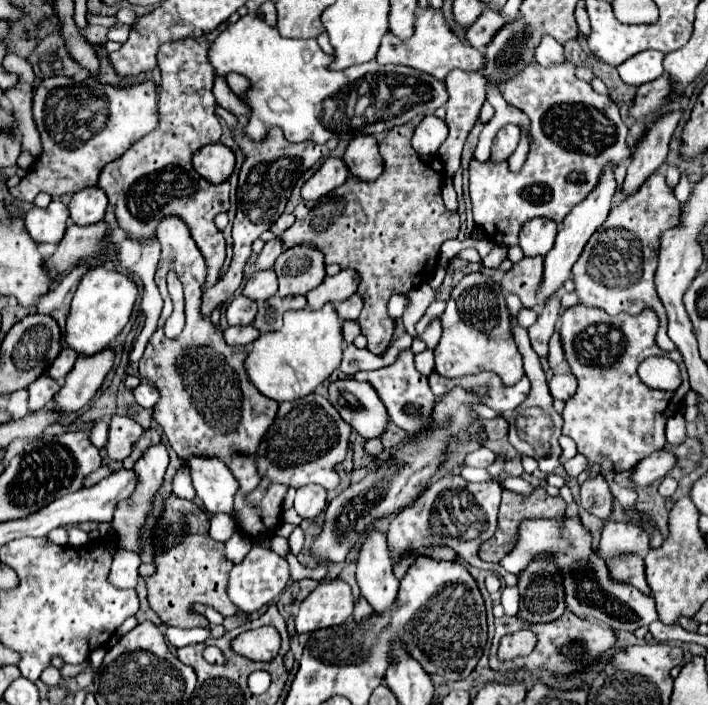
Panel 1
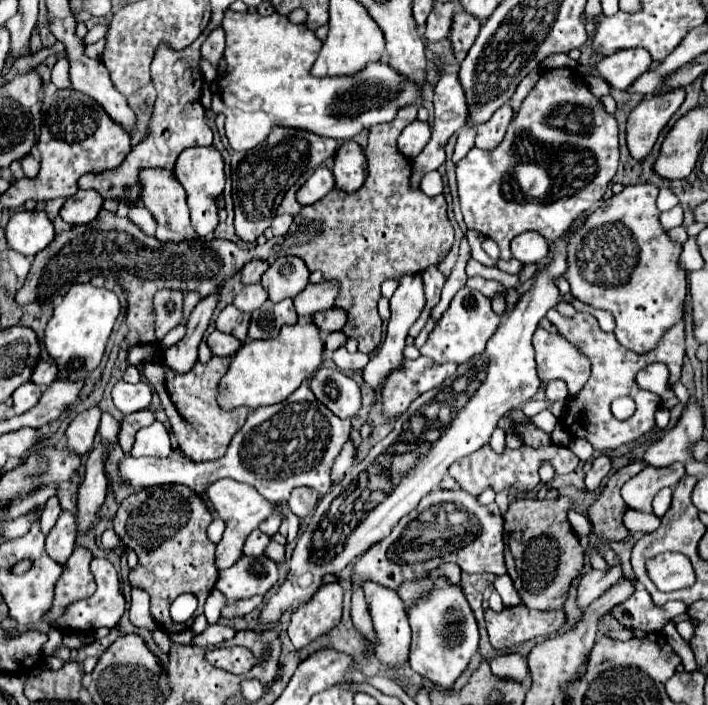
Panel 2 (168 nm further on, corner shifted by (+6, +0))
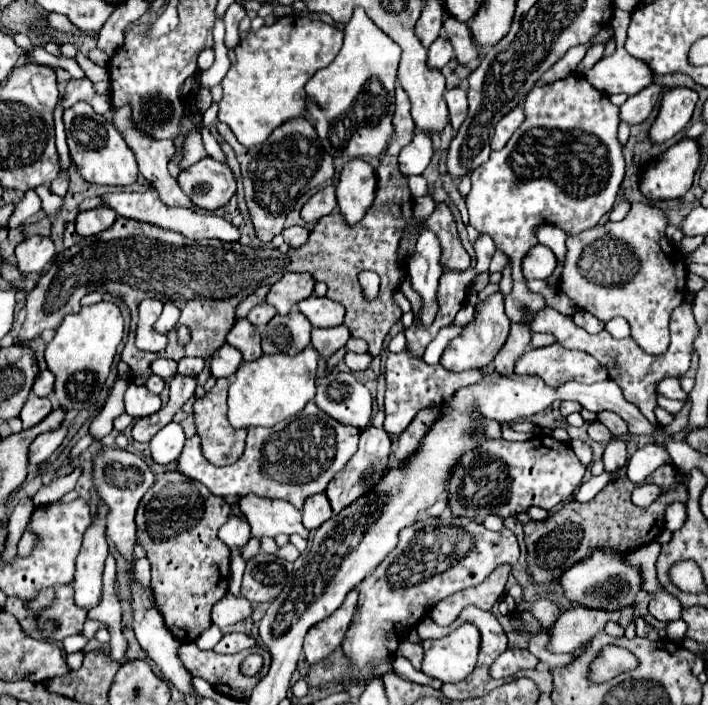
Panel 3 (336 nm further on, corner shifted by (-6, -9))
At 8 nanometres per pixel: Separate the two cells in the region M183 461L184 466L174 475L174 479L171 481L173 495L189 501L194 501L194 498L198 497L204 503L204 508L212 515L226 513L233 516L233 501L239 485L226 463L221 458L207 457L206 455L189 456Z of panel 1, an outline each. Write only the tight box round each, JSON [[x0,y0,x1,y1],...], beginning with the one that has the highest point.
[[183,455,239,516],[171,466,197,501]]

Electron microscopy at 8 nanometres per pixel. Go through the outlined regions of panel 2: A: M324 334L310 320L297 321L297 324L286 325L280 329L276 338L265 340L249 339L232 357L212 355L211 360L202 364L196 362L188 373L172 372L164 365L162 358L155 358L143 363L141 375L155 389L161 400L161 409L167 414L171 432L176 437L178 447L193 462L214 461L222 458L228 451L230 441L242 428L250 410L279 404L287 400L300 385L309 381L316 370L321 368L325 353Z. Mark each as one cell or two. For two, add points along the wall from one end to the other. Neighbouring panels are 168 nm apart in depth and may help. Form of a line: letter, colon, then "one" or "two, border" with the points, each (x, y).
A: two, border (231, 357), (219, 380), (216, 400), (225, 410), (240, 406), (249, 410)

